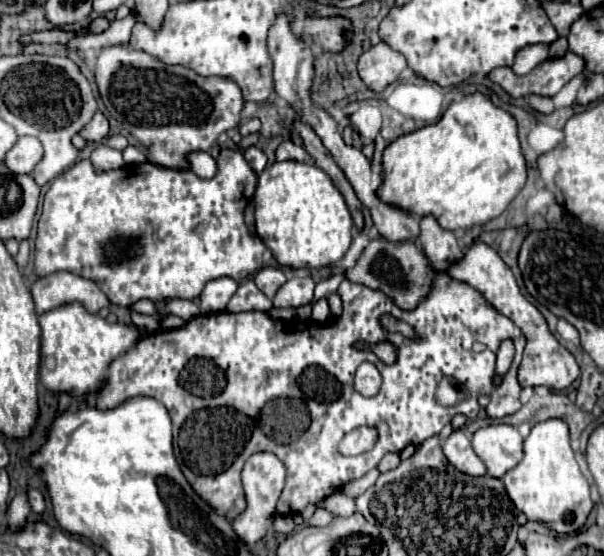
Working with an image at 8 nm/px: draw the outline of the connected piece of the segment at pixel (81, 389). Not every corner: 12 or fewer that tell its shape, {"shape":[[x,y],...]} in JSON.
{"shape":[[81,303],[39,315],[39,379],[97,391],[139,333]]}

